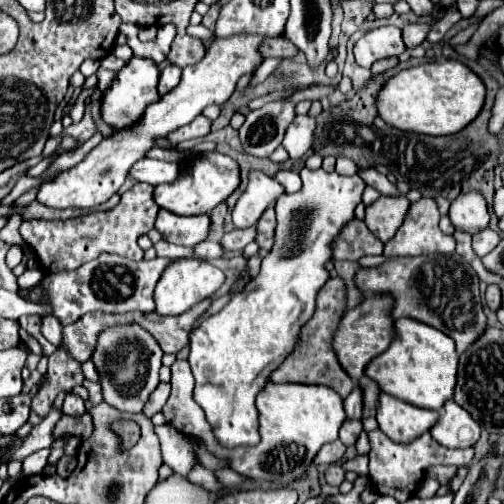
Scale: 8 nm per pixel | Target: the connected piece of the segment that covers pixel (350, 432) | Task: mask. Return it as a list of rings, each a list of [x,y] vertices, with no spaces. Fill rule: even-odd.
[[[345,420],[341,430],[339,430],[339,440],[345,444],[345,446],[351,446],[357,442],[359,434],[361,434],[363,426],[361,426],[361,420]]]

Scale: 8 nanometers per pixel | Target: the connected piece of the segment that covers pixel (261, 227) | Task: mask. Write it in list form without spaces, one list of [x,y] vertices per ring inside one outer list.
[[[269,206],[265,210],[265,214],[261,216],[261,220],[257,222],[257,244],[263,250],[271,250],[273,246],[273,238],[275,238],[275,226],[277,226],[277,218],[275,218],[275,210],[273,206]]]

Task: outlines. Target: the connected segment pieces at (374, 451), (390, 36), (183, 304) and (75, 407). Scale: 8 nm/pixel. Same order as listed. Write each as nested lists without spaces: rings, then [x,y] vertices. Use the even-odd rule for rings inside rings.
[[[379,428],[369,432],[371,452],[369,452],[369,476],[375,484],[377,492],[383,496],[393,496],[399,502],[405,502],[413,490],[417,490],[419,480],[425,476],[425,470],[435,464],[451,464],[451,466],[465,466],[473,460],[473,448],[445,448],[435,442],[427,432],[419,438],[411,440],[409,444],[399,444],[387,438]]]
[[[397,26],[373,28],[363,38],[359,38],[353,48],[355,60],[363,68],[371,68],[381,58],[399,56],[403,50],[405,44],[401,40],[401,30]]]
[[[179,258],[179,260],[171,262],[167,266],[167,270],[163,270],[163,274],[161,274],[159,282],[157,282],[157,288],[155,288],[155,312],[173,314],[173,316],[183,314],[193,304],[197,304],[197,302],[209,298],[211,294],[215,294],[221,284],[223,284],[223,272],[219,268],[211,266],[205,260]]]
[[[69,392],[67,398],[65,398],[65,402],[63,402],[63,414],[77,418],[77,416],[83,416],[85,412],[87,412],[85,402],[83,402],[79,396],[75,396],[75,394]]]

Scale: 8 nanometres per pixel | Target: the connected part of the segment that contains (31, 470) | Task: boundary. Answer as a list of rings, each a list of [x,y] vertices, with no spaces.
[[[41,450],[41,452],[35,452],[25,458],[23,461],[23,474],[25,476],[41,474],[43,466],[47,462],[47,454],[49,454],[49,450]]]

